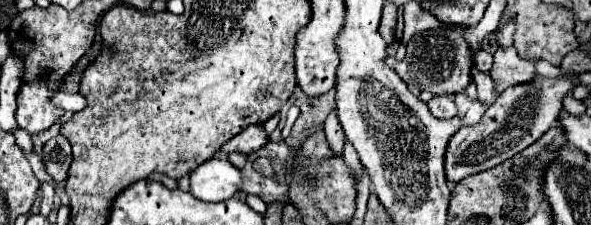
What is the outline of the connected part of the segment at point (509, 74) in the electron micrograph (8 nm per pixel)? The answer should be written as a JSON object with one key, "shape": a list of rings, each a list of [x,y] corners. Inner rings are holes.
{"shape":[[[499,47],[489,75],[493,79],[495,91],[503,93],[507,87],[531,83],[537,77],[537,71],[535,65],[521,59],[513,47]]]}

